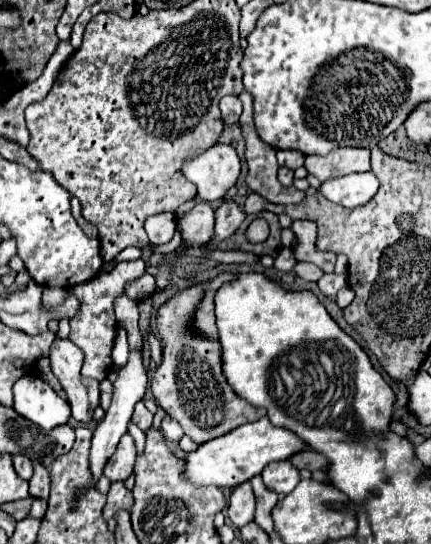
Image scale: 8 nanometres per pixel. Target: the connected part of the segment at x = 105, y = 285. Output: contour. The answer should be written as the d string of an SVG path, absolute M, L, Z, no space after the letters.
M142 259L138 261L122 261L118 263L110 273L100 273L98 277L74 285L72 293L80 301L78 313L70 319L70 341L78 345L84 351L84 367L82 367L82 377L90 379L106 379L106 375L112 371L112 347L114 347L114 337L116 337L116 317L114 317L114 301L124 295L124 287L128 281L134 281L144 275L146 263Z

